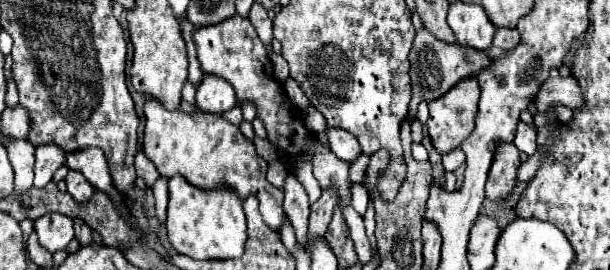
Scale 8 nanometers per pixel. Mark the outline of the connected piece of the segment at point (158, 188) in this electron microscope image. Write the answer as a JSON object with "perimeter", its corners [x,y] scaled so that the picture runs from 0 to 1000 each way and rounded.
{"perimeter":[[[259,656],[259,670],[249,685],[252,737],[256,737],[256,796],[259,796],[262,826],[272,819],[272,759],[275,759],[275,700],[272,700],[272,678],[275,678],[272,656]]]}

